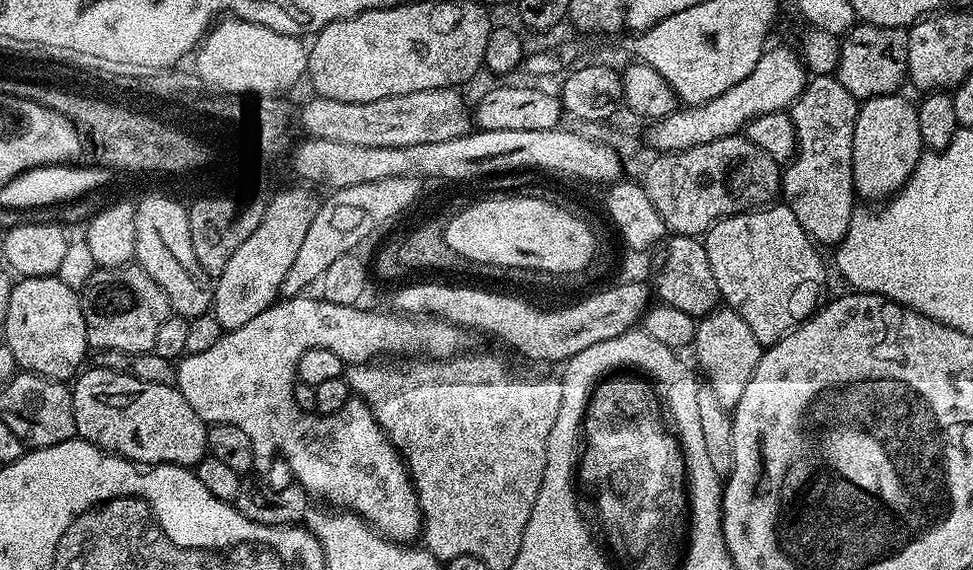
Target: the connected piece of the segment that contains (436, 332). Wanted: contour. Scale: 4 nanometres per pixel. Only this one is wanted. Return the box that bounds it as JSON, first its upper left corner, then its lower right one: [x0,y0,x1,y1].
[174,294,462,542]

